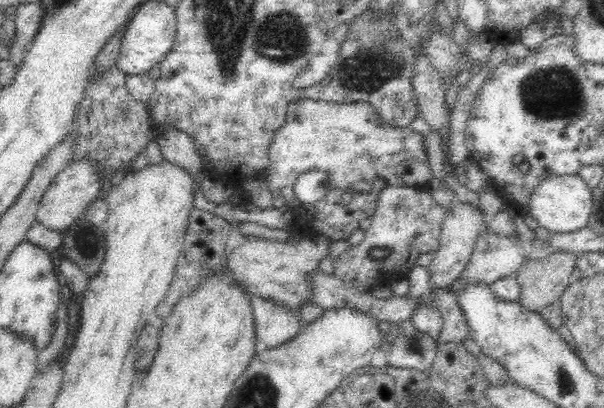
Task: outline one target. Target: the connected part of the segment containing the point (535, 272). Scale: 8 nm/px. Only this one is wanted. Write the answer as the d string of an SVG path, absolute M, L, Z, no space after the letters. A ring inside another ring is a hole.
M555 253L523 263L516 274L520 292L516 303L527 311L540 312L550 304L559 303L561 294L571 281L576 255Z

